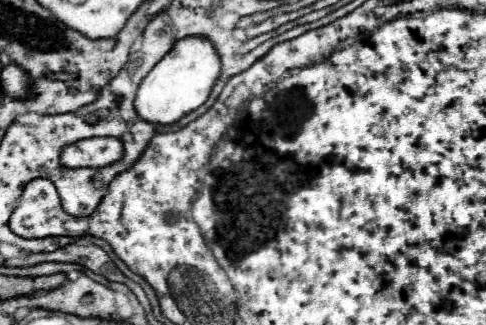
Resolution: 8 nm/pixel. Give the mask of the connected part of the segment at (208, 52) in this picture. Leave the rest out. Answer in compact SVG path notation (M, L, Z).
M205 36L181 38L141 82L135 96L135 110L147 122L171 124L199 108L221 74L221 60L213 42Z

